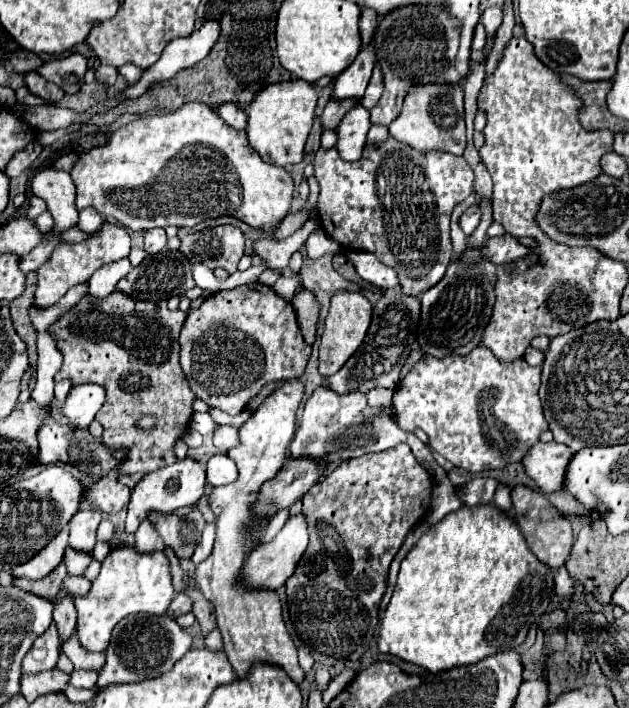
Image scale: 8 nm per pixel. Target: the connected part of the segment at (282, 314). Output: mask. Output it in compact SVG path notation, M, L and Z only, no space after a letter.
M260 282L210 294L198 310L188 314L180 332L180 366L192 392L208 406L220 408L232 416L240 414L266 382L280 382L300 376L308 364L308 358L310 346L302 338L292 304Z

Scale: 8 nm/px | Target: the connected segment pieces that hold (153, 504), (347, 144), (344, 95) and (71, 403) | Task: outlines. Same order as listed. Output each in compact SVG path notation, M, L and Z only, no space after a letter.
M186 456L180 462L174 462L172 466L164 466L160 470L154 470L146 474L136 488L132 490L132 498L128 502L128 516L126 516L126 532L134 534L140 526L140 522L150 512L172 512L182 506L190 506L198 502L204 496L204 484L206 484L206 470L190 456Z
M362 104L354 106L344 114L340 124L336 126L338 134L336 150L342 160L356 162L362 158L368 130L370 130L370 112Z
M370 44L356 56L356 60L344 72L340 72L336 76L330 96L334 100L348 100L348 98L360 100L368 86L374 62L376 62L376 58L372 54L372 44Z
M96 384L72 386L72 390L62 406L62 414L68 418L68 422L74 428L88 430L96 412L102 408L104 398L106 398L106 394L104 394L102 386L96 386Z

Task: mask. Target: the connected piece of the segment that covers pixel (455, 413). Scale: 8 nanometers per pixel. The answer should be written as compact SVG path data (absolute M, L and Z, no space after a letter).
M484 346L474 348L466 356L446 356L432 358L424 356L406 378L394 390L394 416L402 430L414 432L422 428L430 438L430 448L450 460L454 466L468 472L480 472L488 468L504 468L510 462L520 462L520 454L540 440L540 434L548 430L544 422L540 398L536 390L540 388L540 368L528 366L522 358L512 364L500 364L500 360Z

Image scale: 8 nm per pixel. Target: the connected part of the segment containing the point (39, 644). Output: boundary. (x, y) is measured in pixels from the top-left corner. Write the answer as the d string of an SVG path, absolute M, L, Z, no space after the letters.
M56 624L36 638L32 648L26 652L22 660L22 674L38 674L44 670L52 670L60 656L60 640L56 634Z

